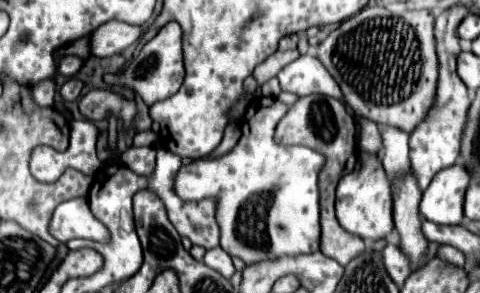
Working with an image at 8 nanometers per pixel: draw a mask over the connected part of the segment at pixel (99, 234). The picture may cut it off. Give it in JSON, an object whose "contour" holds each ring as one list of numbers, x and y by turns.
{"contour":[[86,197,58,205,53,212,48,231,60,243,68,243,76,237,90,241,110,241,110,231,92,215]]}

